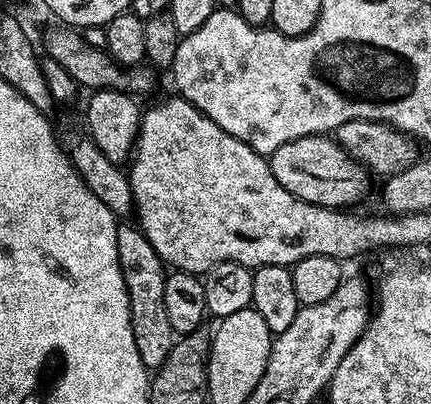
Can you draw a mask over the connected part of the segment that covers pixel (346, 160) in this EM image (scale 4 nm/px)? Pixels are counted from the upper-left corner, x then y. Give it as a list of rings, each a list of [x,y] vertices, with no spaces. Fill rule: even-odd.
[[[329,134],[309,135],[288,141],[268,158],[272,177],[276,177],[276,181],[280,181],[284,189],[288,189],[288,193],[300,197],[300,201],[321,207],[353,208],[353,203],[358,203],[365,197],[370,179],[372,180],[371,172],[356,162]]]

